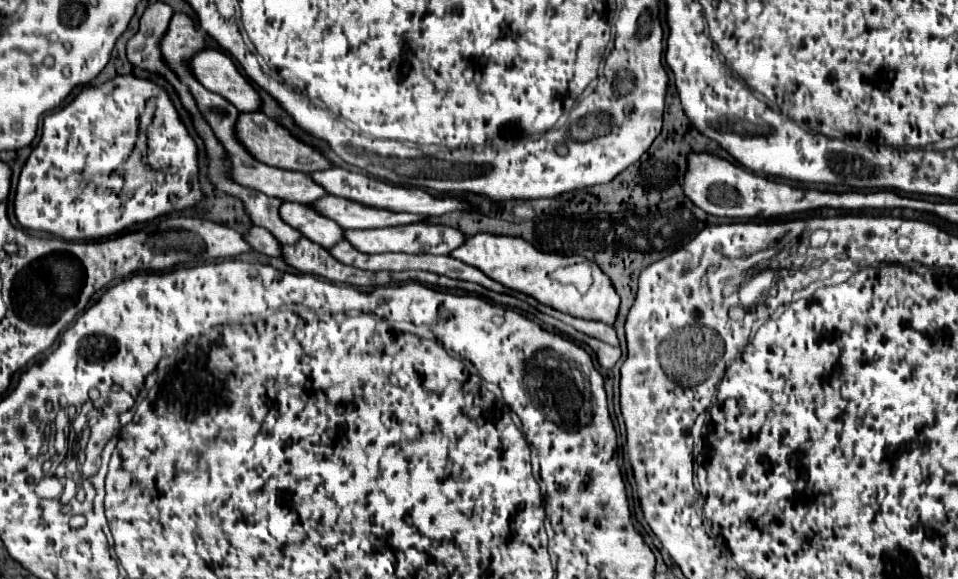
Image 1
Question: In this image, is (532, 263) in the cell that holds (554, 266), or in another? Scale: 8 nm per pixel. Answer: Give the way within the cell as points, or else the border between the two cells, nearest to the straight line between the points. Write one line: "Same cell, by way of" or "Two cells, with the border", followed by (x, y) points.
Same cell, by way of (542, 261)

